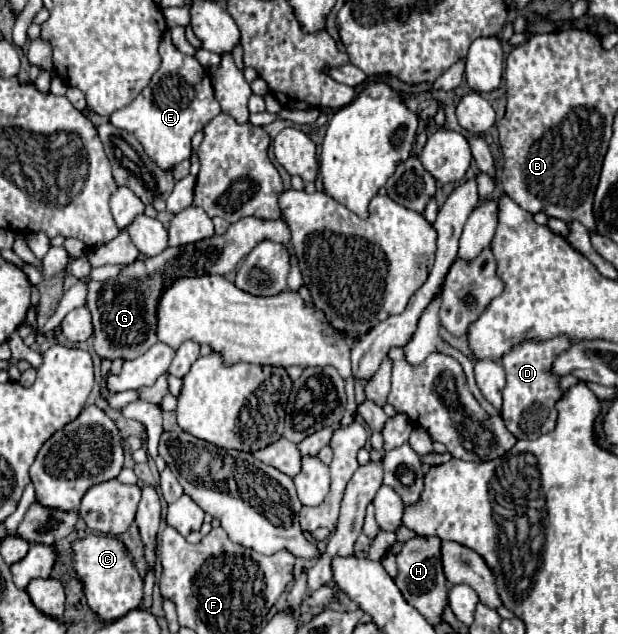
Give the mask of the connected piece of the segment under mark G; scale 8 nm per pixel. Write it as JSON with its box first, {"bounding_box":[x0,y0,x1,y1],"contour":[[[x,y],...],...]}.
{"bounding_box":[88,218,292,360],"contour":[[[242,218],[236,224],[230,224],[224,236],[212,236],[196,244],[186,244],[178,248],[166,248],[154,258],[136,260],[134,264],[122,268],[116,278],[104,282],[88,282],[88,310],[92,312],[94,322],[94,350],[100,360],[134,360],[142,356],[150,346],[158,342],[156,324],[158,324],[158,298],[162,290],[176,282],[178,278],[194,278],[206,274],[228,274],[236,270],[238,262],[262,240],[272,240],[284,244],[292,252],[290,230],[284,220],[260,220],[260,218]]]}

